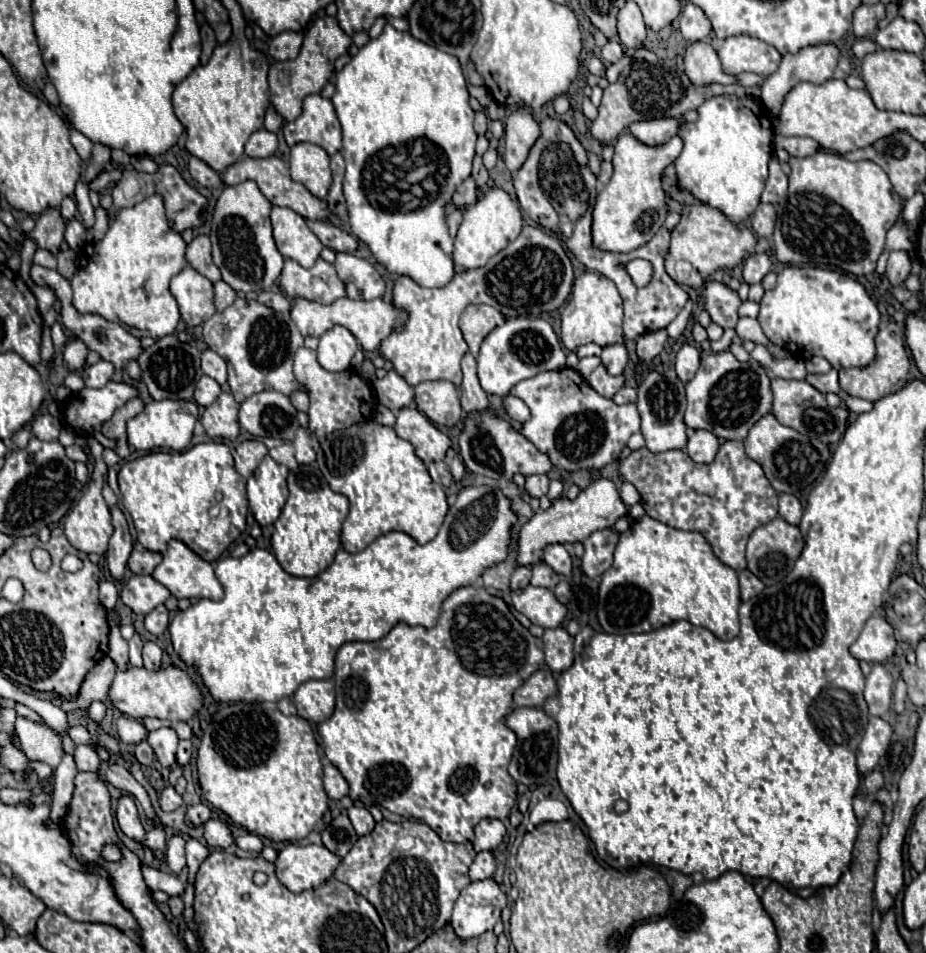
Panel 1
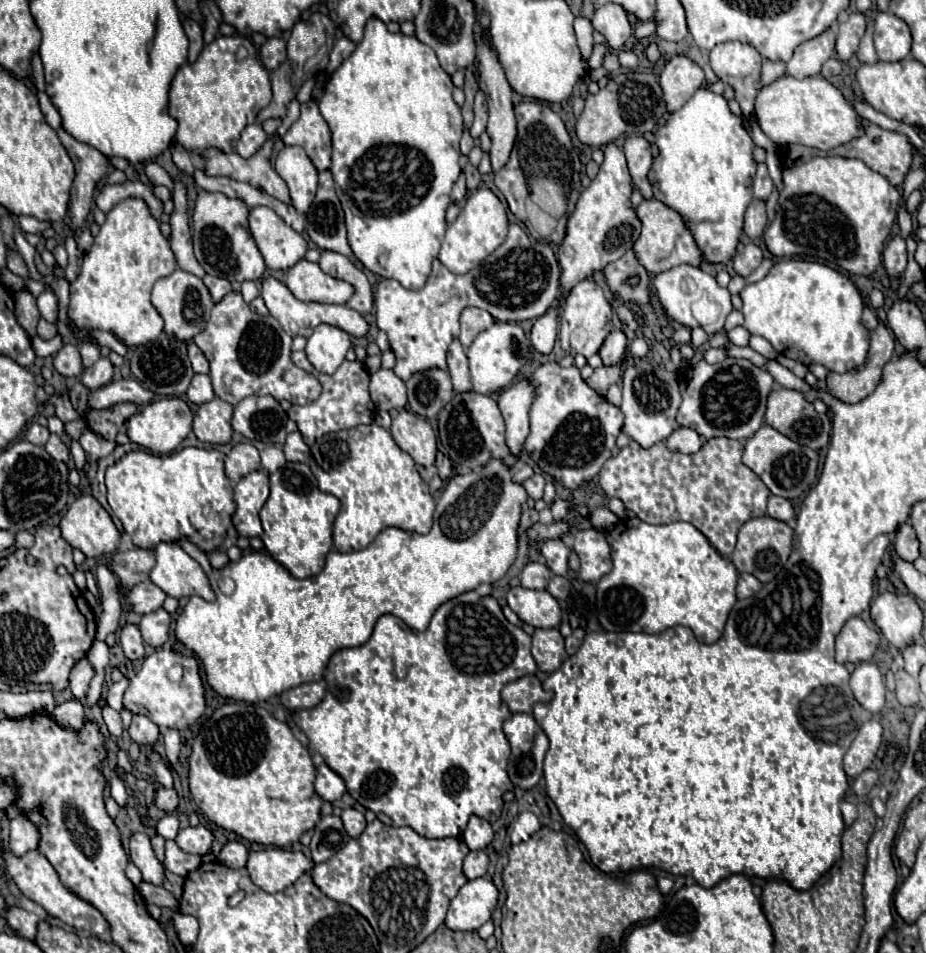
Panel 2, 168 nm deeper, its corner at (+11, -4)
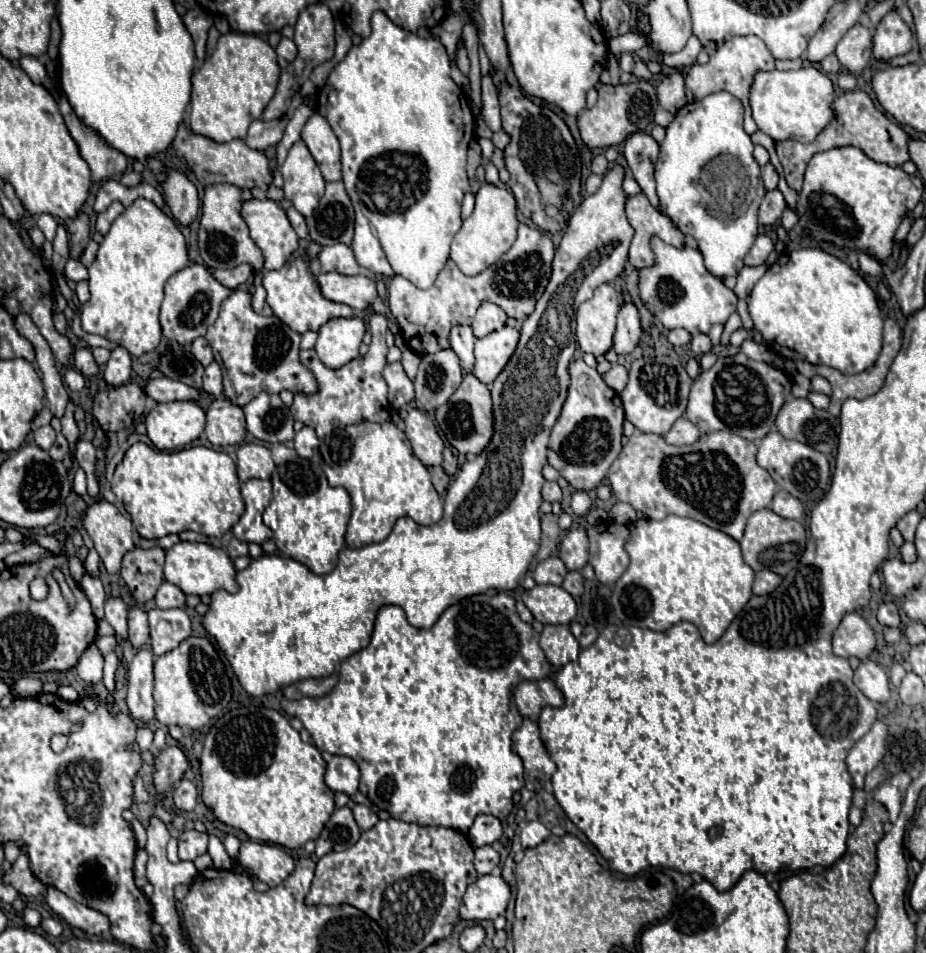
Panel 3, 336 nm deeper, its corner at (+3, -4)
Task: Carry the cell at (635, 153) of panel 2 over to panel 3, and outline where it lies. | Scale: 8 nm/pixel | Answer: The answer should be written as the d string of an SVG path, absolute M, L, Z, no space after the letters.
M635 132L625 140L623 146L623 156L627 160L629 170L633 172L637 184L641 186L641 190L647 194L649 202L661 210L659 198L655 194L655 178L653 178L653 170L655 170L655 160L659 156L659 144L655 142L655 138L651 134L645 132Z

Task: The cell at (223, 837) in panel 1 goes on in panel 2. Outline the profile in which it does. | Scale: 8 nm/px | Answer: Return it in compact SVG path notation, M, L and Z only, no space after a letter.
M189 826L189 828L183 828L179 830L177 834L177 840L179 848L183 852L189 852L189 854L197 854L197 856L203 856L211 850L211 844L215 842L215 836L211 830L207 830L205 826Z

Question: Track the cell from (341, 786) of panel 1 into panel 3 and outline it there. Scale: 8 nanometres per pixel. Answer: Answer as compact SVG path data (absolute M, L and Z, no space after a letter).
M333 756L327 764L325 782L335 792L355 794L359 786L359 768L349 756Z

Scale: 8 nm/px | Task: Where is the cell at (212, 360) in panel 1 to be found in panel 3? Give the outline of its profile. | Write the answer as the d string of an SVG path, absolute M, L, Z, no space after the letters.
M195 338L193 344L191 344L191 354L198 362L201 362L203 366L209 366L213 362L213 352L211 352L211 346L207 344L205 338Z

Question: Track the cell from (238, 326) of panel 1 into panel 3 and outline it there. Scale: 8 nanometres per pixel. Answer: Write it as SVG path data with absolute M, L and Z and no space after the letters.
M253 286L235 290L219 310L219 318L207 330L205 338L213 348L215 360L225 370L223 386L225 396L237 406L249 404L259 392L279 394L281 390L313 394L317 390L315 376L299 362L301 336L283 324L277 316L261 316L251 308Z

